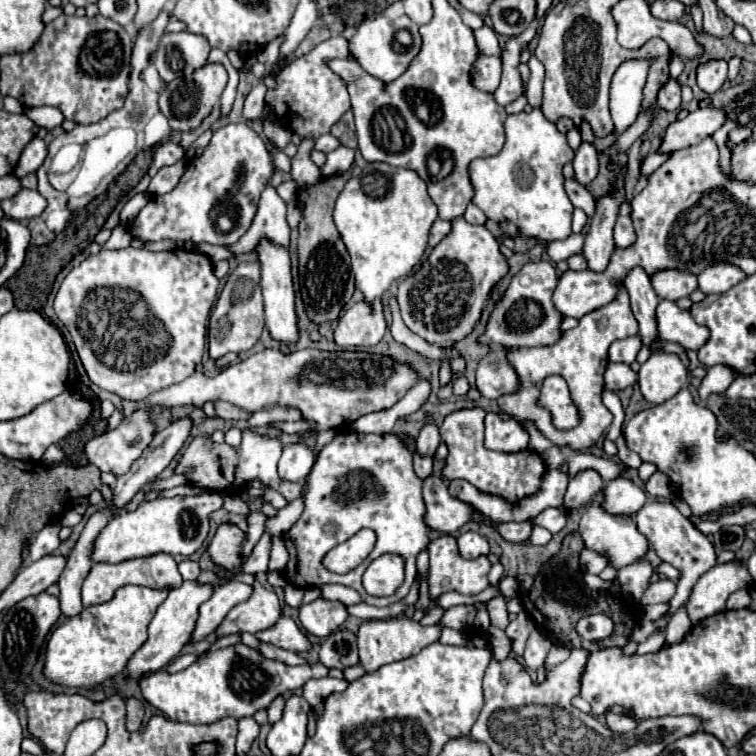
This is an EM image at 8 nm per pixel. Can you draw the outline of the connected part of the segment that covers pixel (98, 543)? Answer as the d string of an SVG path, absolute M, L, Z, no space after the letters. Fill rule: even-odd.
M205 491L197 497L171 497L171 499L157 497L153 501L145 501L135 511L119 513L99 531L99 535L95 537L95 543L93 543L91 561L95 561L95 563L99 563L99 561L121 563L121 561L135 559L135 557L147 557L147 555L153 555L153 553L159 553L159 551L169 553L169 555L185 555L185 557L193 555L203 545L203 541L207 539L209 513L219 509L219 507L223 507L223 499L219 497L217 491Z

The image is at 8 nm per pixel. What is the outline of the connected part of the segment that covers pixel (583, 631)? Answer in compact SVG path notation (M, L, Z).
M591 615L583 617L579 623L579 635L587 641L601 641L615 633L615 623L607 615Z

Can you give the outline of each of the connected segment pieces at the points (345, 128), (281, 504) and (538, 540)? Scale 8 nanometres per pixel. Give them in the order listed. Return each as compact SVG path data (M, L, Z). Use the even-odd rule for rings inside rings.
M347 111L343 119L331 129L331 135L335 135L341 141L341 145L357 147L357 135L355 135L355 123L353 123L351 111Z
M268 489L262 497L265 502L271 503L277 510L282 509L287 505L285 498L273 489Z
M535 525L533 527L530 541L532 545L545 545L552 538L552 534L545 528Z

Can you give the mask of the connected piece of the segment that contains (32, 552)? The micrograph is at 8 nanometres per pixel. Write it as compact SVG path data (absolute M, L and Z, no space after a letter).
M49 523L39 535L35 535L35 539L31 543L31 549L29 549L29 559L31 561L37 561L37 559L57 551L57 547L61 543L59 529L61 529L59 523Z

